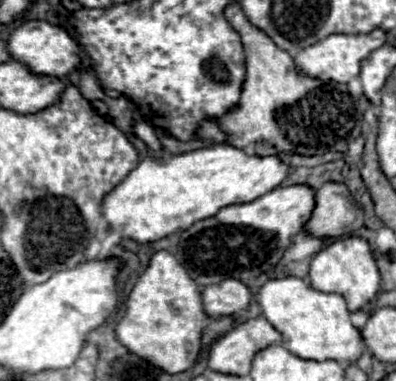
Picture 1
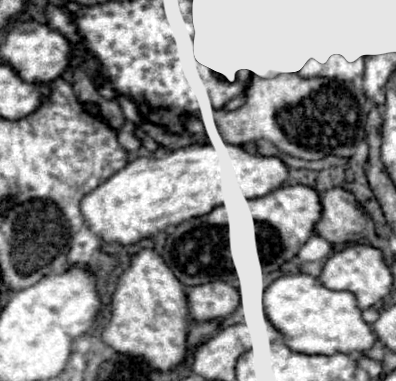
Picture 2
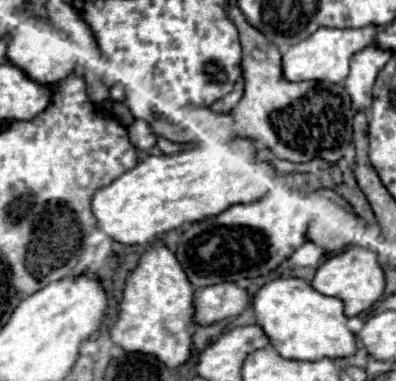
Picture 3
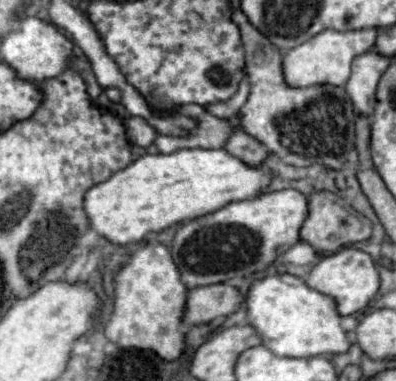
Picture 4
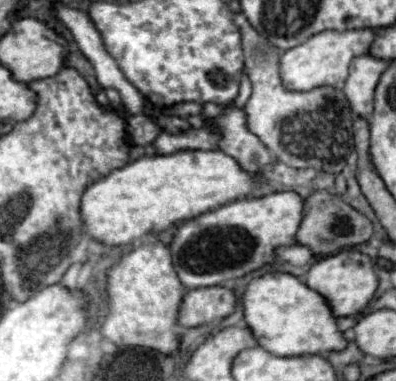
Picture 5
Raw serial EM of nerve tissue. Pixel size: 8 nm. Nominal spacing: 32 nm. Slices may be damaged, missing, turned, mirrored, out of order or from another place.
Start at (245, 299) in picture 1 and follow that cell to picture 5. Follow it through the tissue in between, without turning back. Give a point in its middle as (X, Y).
(201, 307)

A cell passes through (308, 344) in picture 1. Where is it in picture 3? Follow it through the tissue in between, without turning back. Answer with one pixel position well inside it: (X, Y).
(300, 324)

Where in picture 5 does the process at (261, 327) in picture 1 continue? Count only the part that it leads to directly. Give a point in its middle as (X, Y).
(211, 366)

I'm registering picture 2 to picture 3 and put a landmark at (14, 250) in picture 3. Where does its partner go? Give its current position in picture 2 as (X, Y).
(0, 251)

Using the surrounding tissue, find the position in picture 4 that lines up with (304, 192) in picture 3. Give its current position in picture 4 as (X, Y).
(309, 192)

